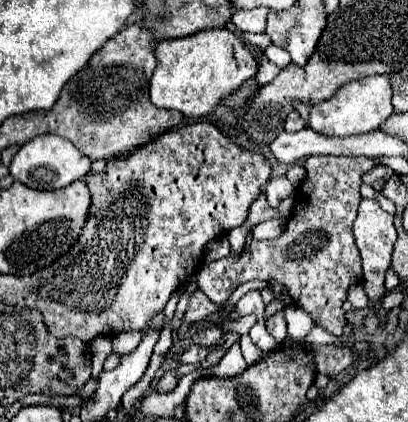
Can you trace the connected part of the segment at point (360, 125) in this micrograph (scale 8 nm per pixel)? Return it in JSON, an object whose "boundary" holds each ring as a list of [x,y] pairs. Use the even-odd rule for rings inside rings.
{"boundary":[[[368,76],[362,80],[352,80],[342,84],[338,92],[316,106],[310,108],[308,126],[326,136],[354,136],[370,130],[378,130],[378,126],[392,114],[392,86],[390,78],[384,76]]]}

